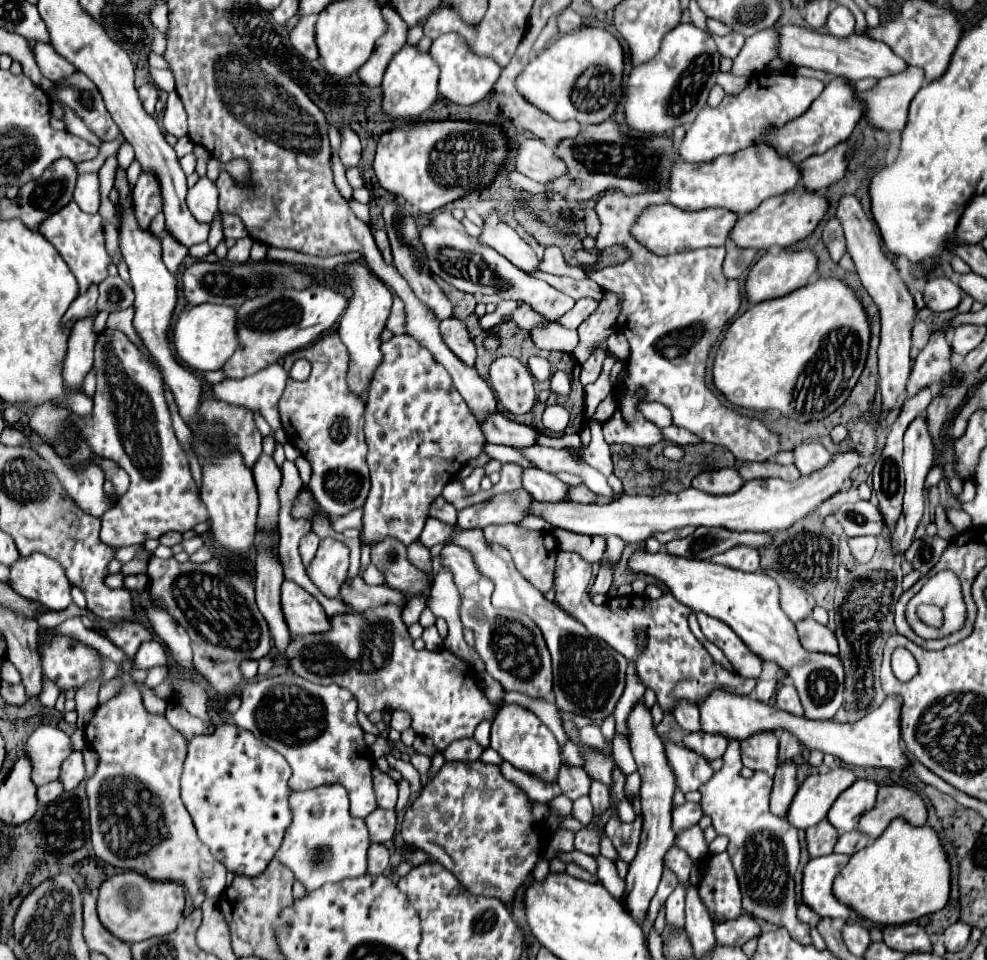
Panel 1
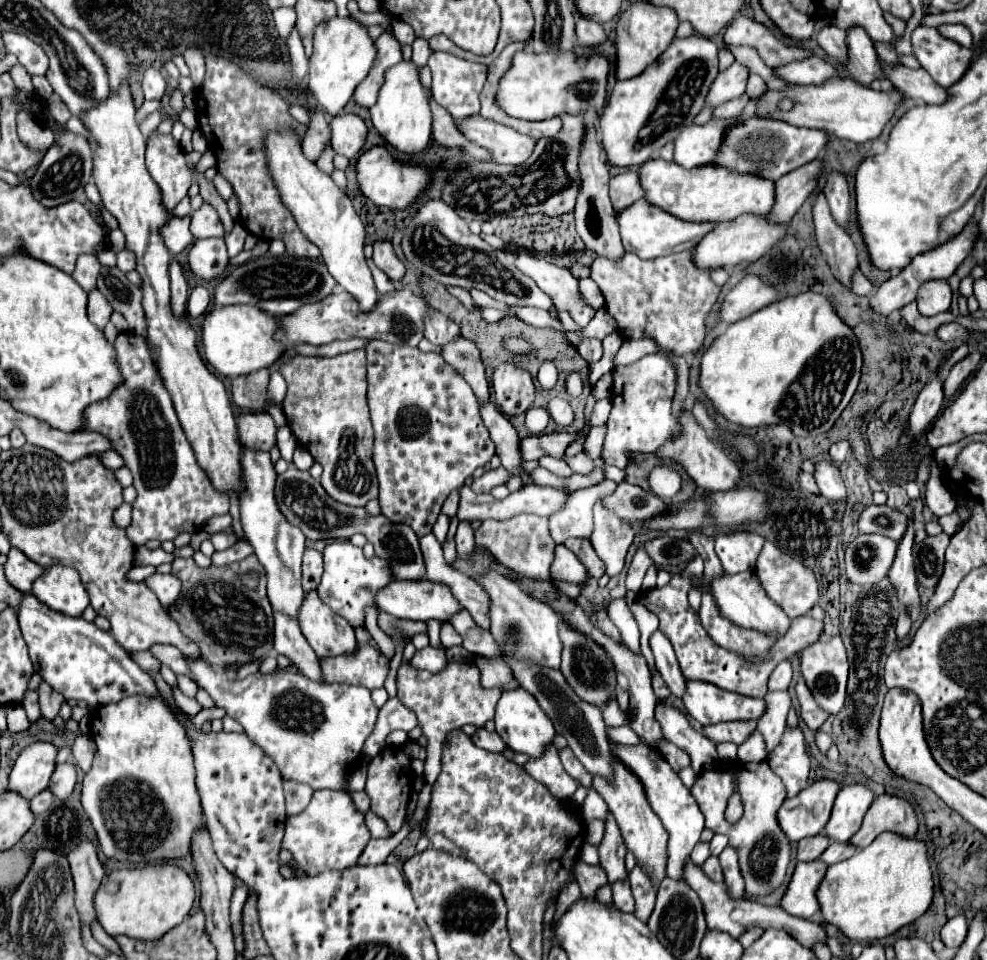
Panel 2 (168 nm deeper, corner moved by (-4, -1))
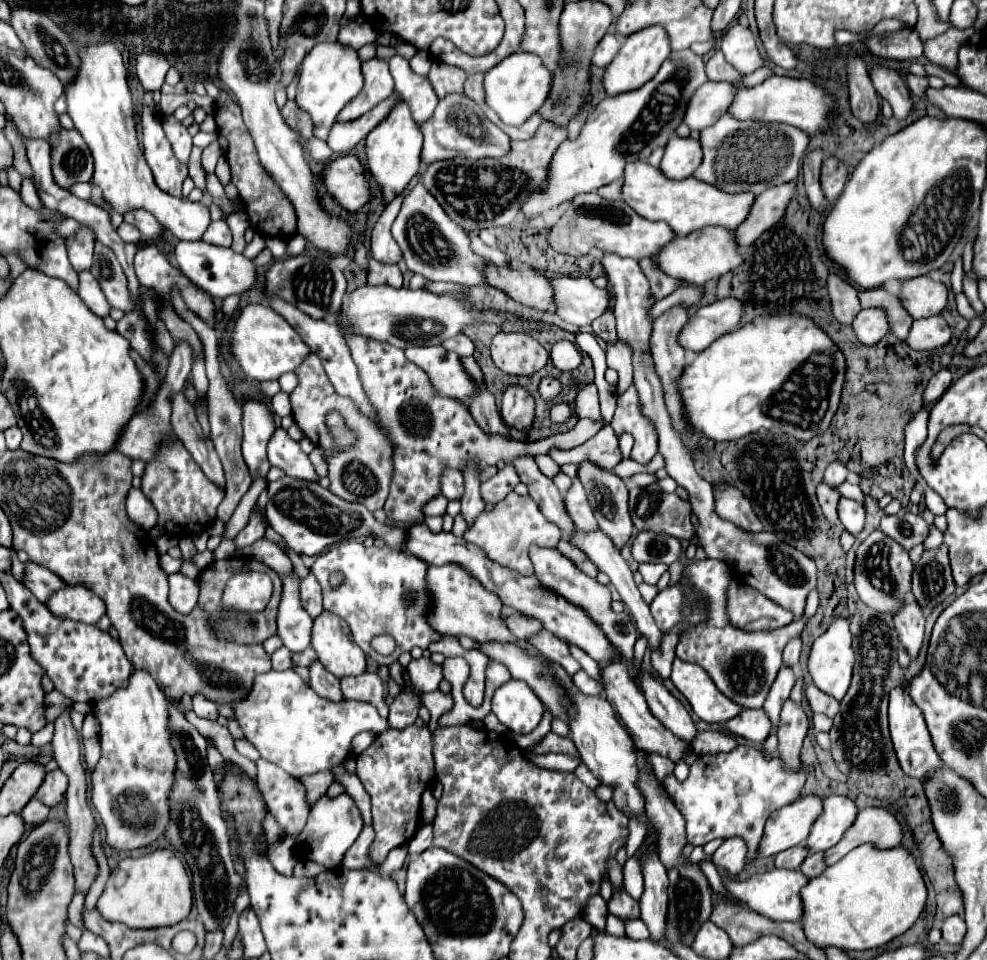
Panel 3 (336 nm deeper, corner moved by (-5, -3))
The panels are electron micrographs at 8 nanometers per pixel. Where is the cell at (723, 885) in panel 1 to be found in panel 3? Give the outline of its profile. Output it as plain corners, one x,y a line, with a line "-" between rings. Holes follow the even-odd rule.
728,838
712,856
714,866
728,870
728,874
738,876
746,866
746,844
740,838

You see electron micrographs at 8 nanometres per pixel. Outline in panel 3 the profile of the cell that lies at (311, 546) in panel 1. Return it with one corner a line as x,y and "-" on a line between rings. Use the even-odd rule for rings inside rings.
308,574
302,582
300,582
300,600
304,610
316,618
322,612
322,588
320,582
316,580
316,576

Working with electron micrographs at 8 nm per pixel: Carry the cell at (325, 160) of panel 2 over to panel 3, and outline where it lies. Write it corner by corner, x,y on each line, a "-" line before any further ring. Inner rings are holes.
340,40
316,44
316,48
310,50
310,54
302,62
302,74
298,82
296,102
302,110
306,110
312,116
314,122
314,136
320,140
328,138
328,132
332,124
336,122
336,116
340,110
362,90
362,68
360,68
360,56
358,50
344,46

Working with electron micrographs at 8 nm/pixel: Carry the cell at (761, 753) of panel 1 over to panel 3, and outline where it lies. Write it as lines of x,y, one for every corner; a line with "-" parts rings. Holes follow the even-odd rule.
782,666
780,672
778,672
778,676
776,676
776,680
774,680
774,684
772,684
772,688
770,688
770,694
768,694
766,702
764,702
764,712
768,714
768,718
770,718
770,722
772,722
774,728
778,728
780,708
782,708
784,700
788,700
794,682
796,682
794,670

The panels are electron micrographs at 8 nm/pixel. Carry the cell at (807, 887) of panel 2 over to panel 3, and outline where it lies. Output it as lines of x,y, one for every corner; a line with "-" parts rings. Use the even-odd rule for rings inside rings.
774,868
770,872
754,874
752,878
740,882
732,880
728,876
722,876
722,884
726,886
728,894
744,900
750,910
770,918
770,920
800,920
802,918
802,900
800,890
808,884
808,878
798,870
786,870
786,868

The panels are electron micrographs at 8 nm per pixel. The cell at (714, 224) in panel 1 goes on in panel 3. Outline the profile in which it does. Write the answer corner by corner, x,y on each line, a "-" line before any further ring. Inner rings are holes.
580,194
574,198
572,206
566,210
560,222
550,230
548,242
554,250
572,256
584,256
592,248
598,248
602,252
616,252
622,258
628,256
634,260
642,260
656,256
660,248
670,244
674,238
676,234
672,232
672,228
668,228
668,224
644,220
622,200
610,202
600,198
598,194

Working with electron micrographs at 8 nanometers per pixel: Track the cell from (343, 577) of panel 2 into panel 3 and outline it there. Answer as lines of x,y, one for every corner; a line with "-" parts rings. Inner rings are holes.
348,540
322,552
312,564
312,574
322,586
324,610
348,622
352,638
366,652
366,656
370,656
378,664
392,664
402,652
410,652
414,646
420,646
424,650
432,640
440,638
440,634
436,634
424,618
430,604
430,596
426,592
424,582
426,568
428,564
412,554
390,550
386,546
366,548
362,542
-
334,572
340,572
344,576
338,588
330,586
330,576
-
382,634
392,636
396,640
396,650
390,656
380,656
370,646
372,638

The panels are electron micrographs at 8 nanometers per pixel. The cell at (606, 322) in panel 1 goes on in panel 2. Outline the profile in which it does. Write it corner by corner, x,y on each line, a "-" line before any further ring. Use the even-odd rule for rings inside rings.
531,252
515,254
515,264
523,270
523,274
535,280
535,284
553,300
555,306
559,306
559,310
567,310
579,326
585,328
595,316
597,310
581,298
579,280
567,268
559,268

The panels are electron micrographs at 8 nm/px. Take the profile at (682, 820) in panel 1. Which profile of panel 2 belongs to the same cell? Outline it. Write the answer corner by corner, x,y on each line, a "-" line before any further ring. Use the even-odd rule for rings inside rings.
639,744
639,746
625,746
619,748
619,758
639,774
641,782
647,790
647,800
651,802
651,808
661,818
665,830
669,832
669,860
667,860
667,876
669,878
683,878
683,862
689,858
693,846
699,842
699,836
703,832
703,814
697,806
697,802
691,798
691,792
683,786
679,776
673,772
673,768
667,764
667,760
653,750
651,746

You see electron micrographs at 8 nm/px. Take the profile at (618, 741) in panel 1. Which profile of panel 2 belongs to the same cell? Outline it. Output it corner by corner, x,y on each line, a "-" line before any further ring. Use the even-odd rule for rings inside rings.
613,696
613,700
607,700
605,706
601,706
601,712
603,712
603,720
607,726
623,726
625,724
625,712
619,708
615,696

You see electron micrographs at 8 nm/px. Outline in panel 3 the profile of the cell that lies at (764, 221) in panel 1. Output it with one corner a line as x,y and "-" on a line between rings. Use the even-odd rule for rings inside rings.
702,228
702,230
696,230
688,236
678,236
668,246
664,246
660,250
660,254
654,256
654,260
660,264
660,268
668,276
680,278
692,286
702,286
708,280
720,278
720,276
724,276
724,272
730,272
732,268
736,268
736,264
740,264
740,248
736,244
734,230

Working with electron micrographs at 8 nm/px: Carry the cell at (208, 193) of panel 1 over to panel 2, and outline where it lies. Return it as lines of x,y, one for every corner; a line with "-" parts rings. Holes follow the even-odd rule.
203,204
199,210
191,214
191,234
195,238
211,238
211,236
225,236
223,224
213,206

